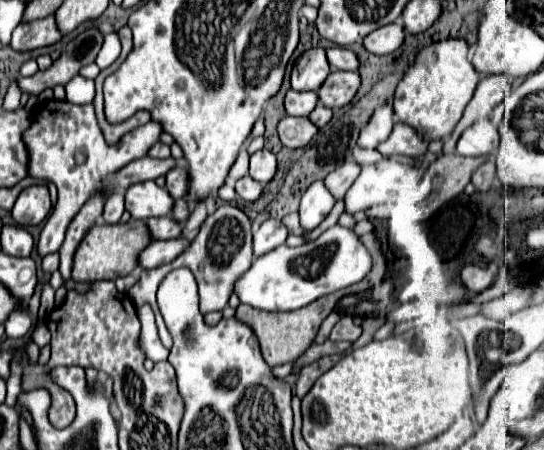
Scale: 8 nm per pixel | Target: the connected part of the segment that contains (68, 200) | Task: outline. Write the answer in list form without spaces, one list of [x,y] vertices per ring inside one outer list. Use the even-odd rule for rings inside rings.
[[[50,100],[38,104],[34,122],[30,122],[30,126],[22,134],[22,140],[28,150],[28,176],[48,178],[58,188],[56,208],[46,220],[40,238],[36,242],[36,250],[40,258],[58,252],[58,246],[62,244],[62,234],[66,234],[66,226],[70,224],[70,218],[74,218],[74,214],[92,196],[94,186],[98,186],[100,178],[106,178],[106,174],[120,170],[124,164],[146,156],[148,148],[154,142],[158,142],[160,134],[162,128],[158,128],[158,124],[154,122],[148,122],[142,128],[126,132],[114,146],[110,146],[102,136],[92,104],[76,106],[62,100]]]

